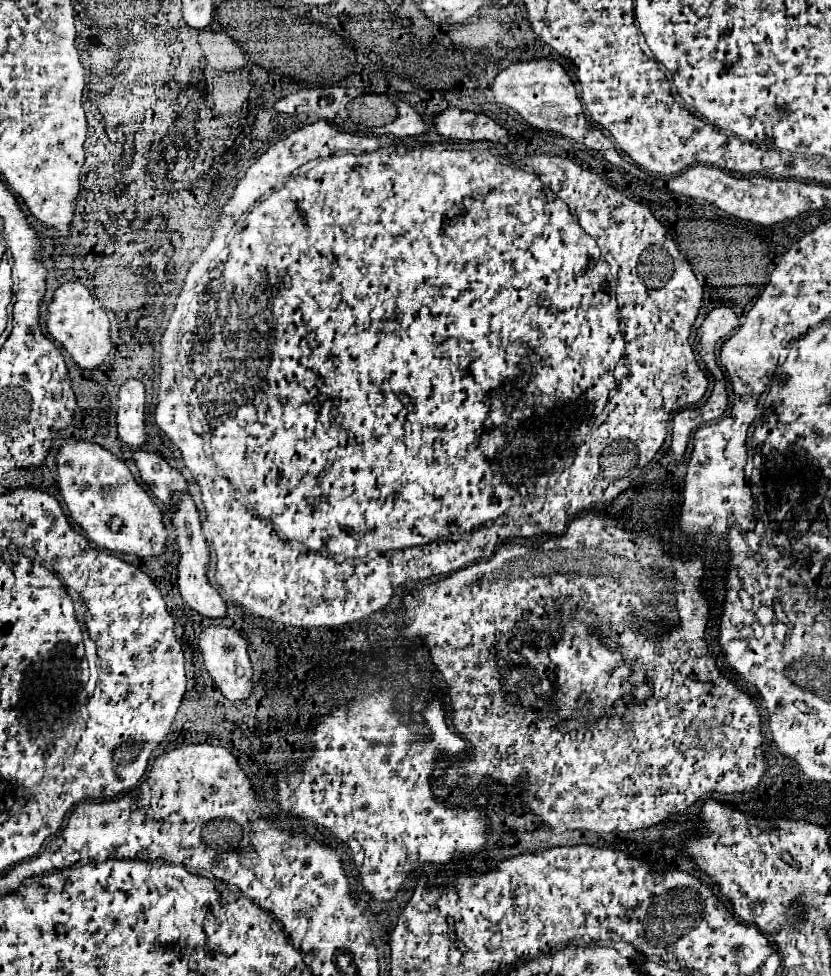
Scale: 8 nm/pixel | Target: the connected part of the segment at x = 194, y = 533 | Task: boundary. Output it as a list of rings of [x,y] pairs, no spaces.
[[[186,492],[178,494],[174,500],[176,500],[176,506],[178,506],[178,510],[172,514],[172,524],[178,532],[178,546],[180,546],[180,562],[178,562],[180,594],[190,604],[190,608],[196,610],[198,614],[202,614],[206,618],[214,618],[214,620],[224,618],[226,616],[226,602],[212,588],[212,584],[208,582],[208,576],[206,576],[206,566],[210,562],[210,552],[208,552],[208,544],[206,544],[206,538],[204,538],[202,528],[200,528],[198,510],[196,510],[192,498]]]

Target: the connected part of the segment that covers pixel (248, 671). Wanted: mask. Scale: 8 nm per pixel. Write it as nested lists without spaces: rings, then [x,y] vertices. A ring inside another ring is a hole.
[[[206,626],[198,638],[198,648],[204,656],[204,664],[220,688],[222,696],[232,704],[244,702],[252,692],[252,664],[248,658],[246,640],[232,628],[226,626]]]

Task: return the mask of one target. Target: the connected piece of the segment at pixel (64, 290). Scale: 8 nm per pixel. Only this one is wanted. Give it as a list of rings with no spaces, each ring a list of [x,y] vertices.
[[[66,282],[54,292],[48,312],[50,312],[48,316],[50,336],[66,348],[66,352],[82,370],[98,370],[104,364],[108,352],[112,350],[112,340],[110,320],[104,308],[96,304],[92,294],[80,282]]]

